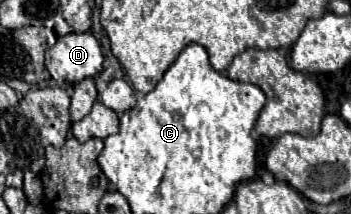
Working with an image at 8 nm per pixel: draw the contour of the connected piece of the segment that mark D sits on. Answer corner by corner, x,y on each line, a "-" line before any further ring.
91,32
59,36
45,54
45,66
53,80
81,82
103,70
103,52

